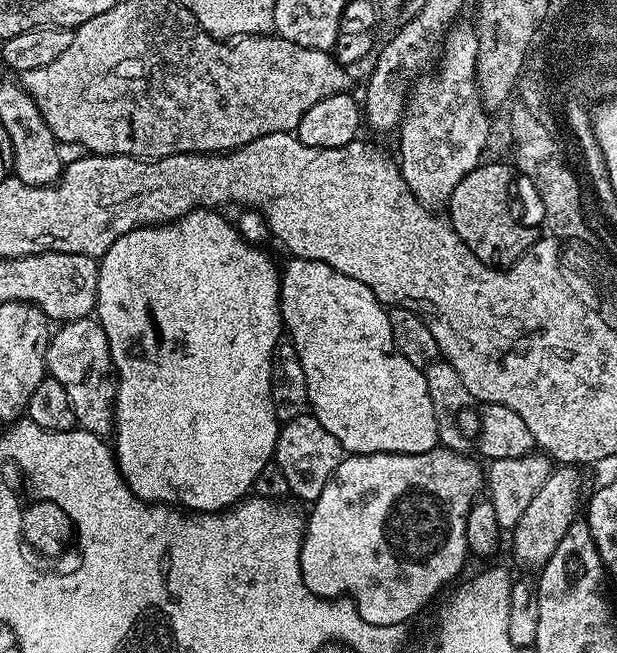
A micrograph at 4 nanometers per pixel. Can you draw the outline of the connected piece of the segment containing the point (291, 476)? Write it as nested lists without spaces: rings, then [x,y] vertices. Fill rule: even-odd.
[[[305,414],[287,421],[281,427],[280,436],[276,439],[274,463],[286,478],[288,491],[293,497],[296,495],[300,500],[314,502],[318,494],[322,494],[326,482],[330,482],[334,470],[338,470],[345,455],[338,438],[334,438],[334,434],[330,434],[330,430],[326,430],[316,416]]]

